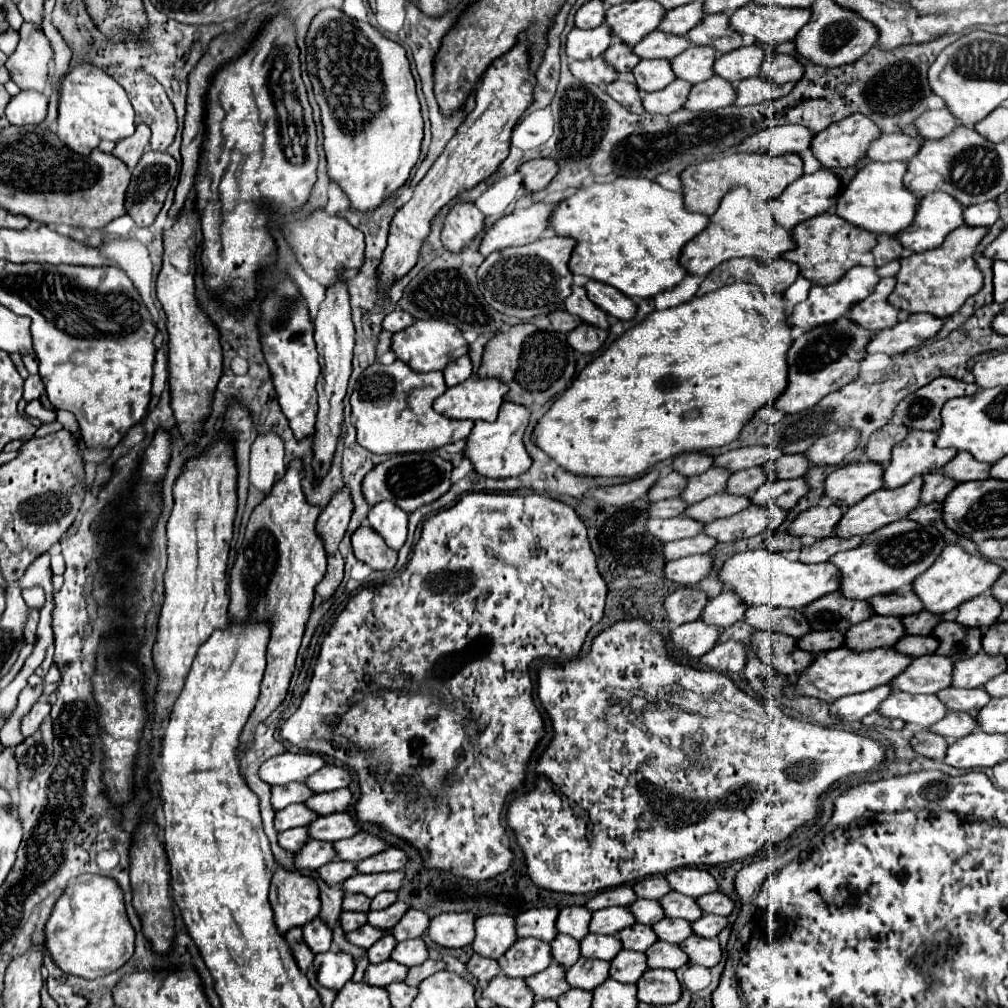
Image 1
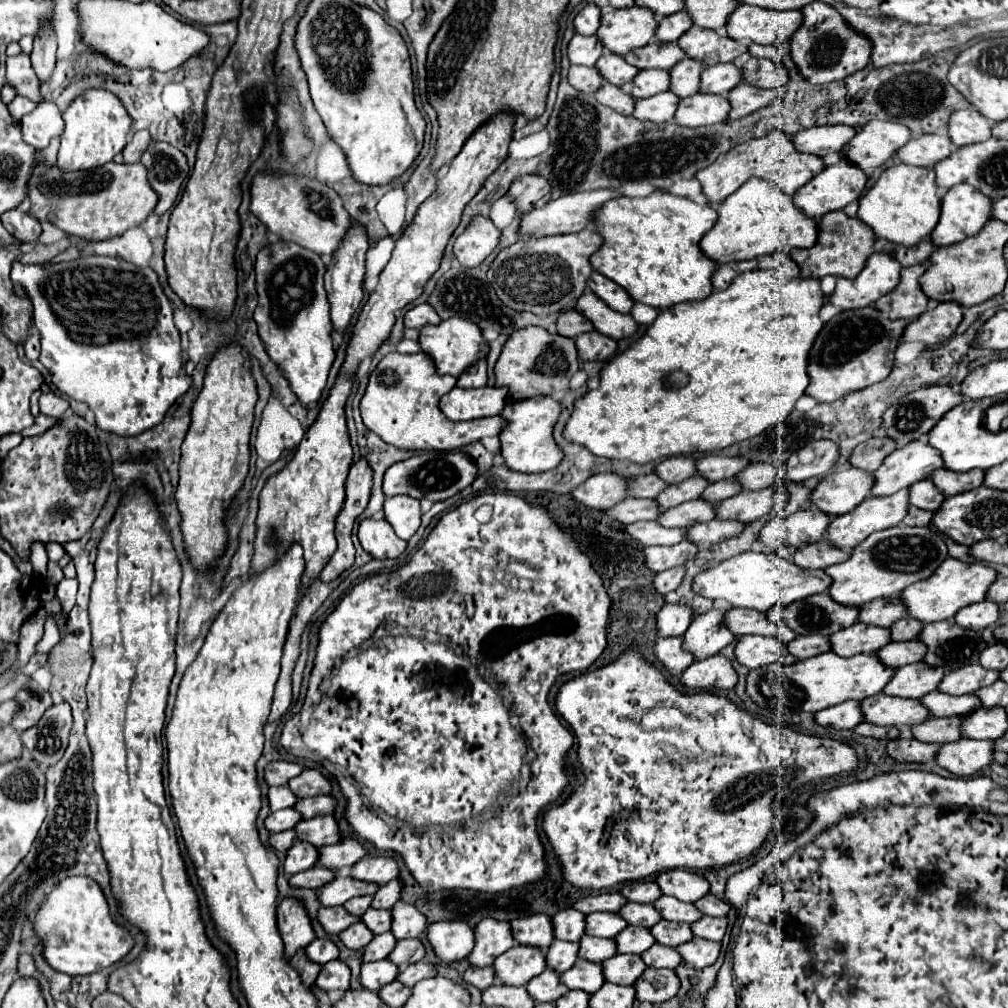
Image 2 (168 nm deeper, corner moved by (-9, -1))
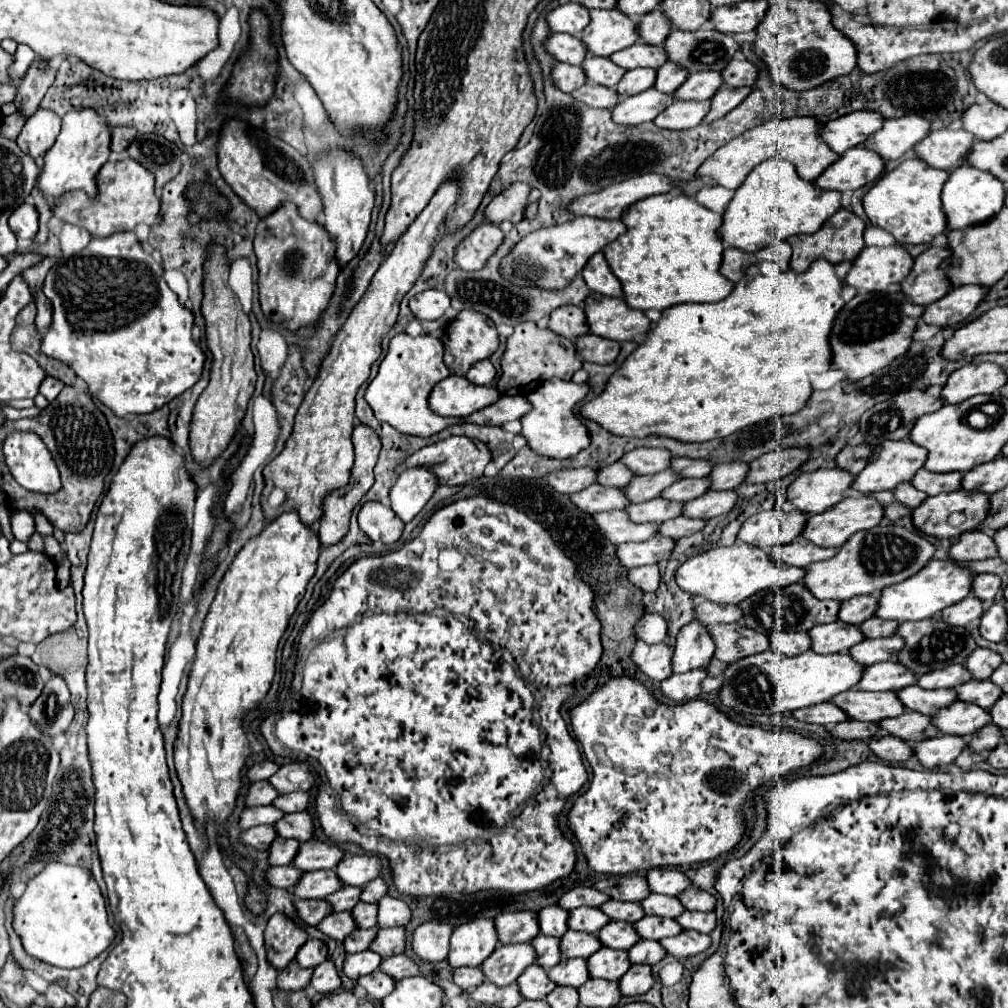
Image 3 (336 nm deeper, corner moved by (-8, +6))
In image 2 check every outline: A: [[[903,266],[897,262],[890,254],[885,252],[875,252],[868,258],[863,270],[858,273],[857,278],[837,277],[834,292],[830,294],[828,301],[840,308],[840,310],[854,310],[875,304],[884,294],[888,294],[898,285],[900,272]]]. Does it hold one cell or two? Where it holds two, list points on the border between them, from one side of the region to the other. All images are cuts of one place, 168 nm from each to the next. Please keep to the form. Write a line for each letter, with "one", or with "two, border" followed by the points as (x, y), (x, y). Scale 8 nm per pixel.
A: one

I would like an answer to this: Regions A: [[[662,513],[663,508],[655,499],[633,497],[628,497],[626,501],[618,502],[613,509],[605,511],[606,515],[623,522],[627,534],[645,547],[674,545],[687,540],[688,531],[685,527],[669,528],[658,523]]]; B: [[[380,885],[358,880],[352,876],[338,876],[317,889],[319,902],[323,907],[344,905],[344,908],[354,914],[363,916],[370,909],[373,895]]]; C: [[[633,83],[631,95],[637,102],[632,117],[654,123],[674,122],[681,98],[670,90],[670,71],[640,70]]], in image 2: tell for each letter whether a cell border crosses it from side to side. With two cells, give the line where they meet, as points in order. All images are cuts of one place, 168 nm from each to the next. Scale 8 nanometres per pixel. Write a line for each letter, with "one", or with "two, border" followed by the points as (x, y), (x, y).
A: two, border (656, 521), (640, 520), (626, 525)
B: two, border (372, 895), (354, 896), (342, 904)
C: two, border (669, 90), (640, 98), (637, 101)

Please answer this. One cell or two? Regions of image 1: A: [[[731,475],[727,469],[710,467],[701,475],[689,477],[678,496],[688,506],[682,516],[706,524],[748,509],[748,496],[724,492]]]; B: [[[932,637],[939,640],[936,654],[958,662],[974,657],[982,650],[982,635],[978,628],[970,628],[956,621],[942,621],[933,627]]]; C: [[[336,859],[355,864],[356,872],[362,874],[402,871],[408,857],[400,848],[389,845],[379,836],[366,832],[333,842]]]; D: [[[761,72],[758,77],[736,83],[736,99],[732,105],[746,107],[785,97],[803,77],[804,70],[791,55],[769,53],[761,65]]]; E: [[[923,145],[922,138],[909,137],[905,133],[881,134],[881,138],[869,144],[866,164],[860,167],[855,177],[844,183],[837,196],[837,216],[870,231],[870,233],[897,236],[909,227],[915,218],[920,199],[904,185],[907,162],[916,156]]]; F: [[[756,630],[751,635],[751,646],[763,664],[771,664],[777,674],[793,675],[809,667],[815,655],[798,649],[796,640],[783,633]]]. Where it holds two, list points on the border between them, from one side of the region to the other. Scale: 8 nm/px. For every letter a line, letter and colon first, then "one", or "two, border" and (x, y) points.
A: two, border (723, 492), (717, 492), (714, 495), (687, 505)
B: one
C: two, border (390, 846), (359, 860), (355, 864)
D: two, border (760, 76), (778, 84), (789, 81), (794, 83)
E: two, border (868, 160), (902, 160), (906, 162)
F: one

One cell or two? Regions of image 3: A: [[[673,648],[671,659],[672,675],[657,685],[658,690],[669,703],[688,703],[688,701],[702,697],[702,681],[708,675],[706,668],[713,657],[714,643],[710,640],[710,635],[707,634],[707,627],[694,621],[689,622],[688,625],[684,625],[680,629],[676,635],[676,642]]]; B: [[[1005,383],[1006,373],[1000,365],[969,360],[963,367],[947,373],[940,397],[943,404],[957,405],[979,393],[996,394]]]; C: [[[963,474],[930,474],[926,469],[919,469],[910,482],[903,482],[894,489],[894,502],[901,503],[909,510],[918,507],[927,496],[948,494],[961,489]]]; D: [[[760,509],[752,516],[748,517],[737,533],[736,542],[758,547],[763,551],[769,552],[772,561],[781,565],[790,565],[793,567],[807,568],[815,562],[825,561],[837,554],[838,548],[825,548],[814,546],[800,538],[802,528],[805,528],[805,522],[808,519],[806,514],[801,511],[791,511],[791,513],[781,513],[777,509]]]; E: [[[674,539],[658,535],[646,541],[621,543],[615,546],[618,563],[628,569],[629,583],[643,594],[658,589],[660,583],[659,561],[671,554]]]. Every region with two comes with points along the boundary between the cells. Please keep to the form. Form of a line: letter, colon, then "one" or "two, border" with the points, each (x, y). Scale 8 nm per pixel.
A: two, border (705, 670), (694, 669), (672, 674)
B: one
C: two, border (910, 481), (916, 488), (928, 495)
D: two, border (799, 538), (777, 544), (769, 552)
E: two, border (655, 564), (642, 564), (628, 569)

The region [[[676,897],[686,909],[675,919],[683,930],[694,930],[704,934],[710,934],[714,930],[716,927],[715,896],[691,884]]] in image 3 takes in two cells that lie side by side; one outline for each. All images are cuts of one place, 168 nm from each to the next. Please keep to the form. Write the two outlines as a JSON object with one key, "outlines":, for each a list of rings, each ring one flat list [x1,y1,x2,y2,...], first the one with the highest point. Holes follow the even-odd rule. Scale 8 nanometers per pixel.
{"outlines":[[[693,884,686,887,685,891,681,891,676,897,686,910,701,912,715,910,716,897]],[[683,911,675,919,683,930,694,930,698,933,710,934,716,927,716,914,714,911]]]}

